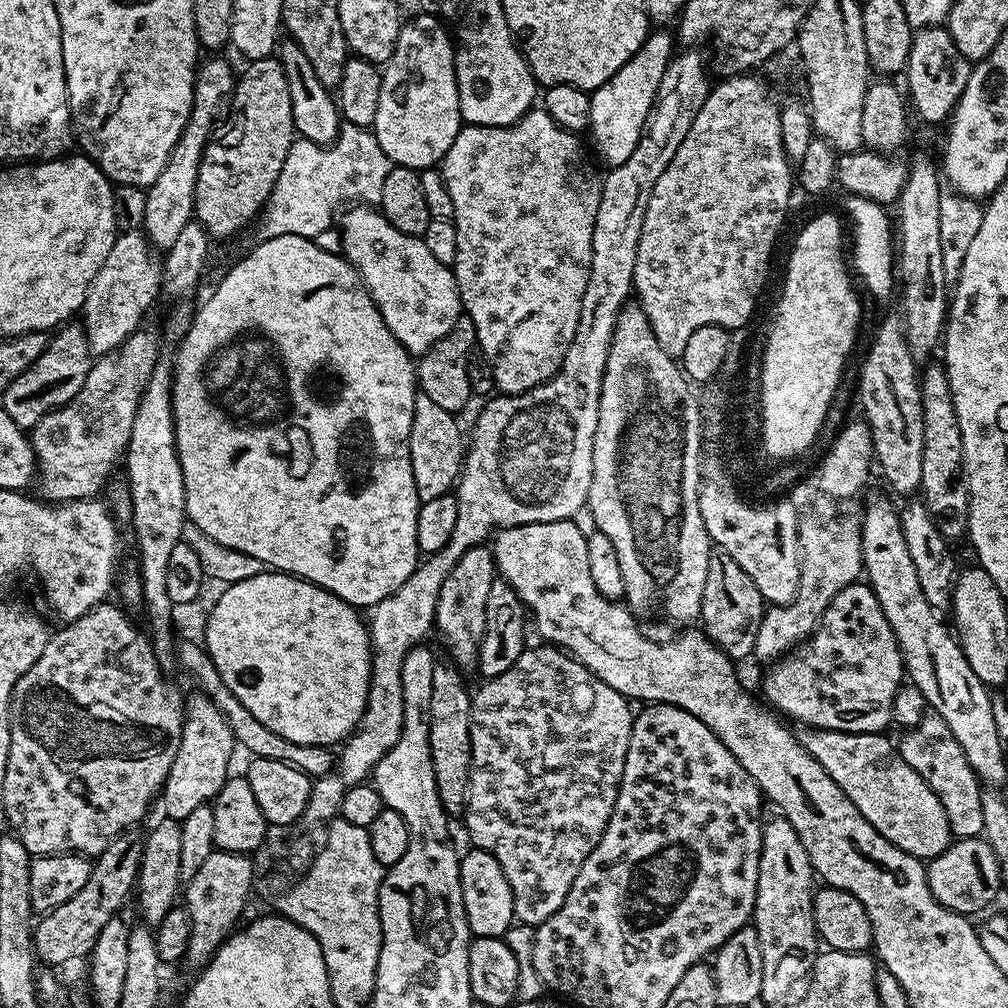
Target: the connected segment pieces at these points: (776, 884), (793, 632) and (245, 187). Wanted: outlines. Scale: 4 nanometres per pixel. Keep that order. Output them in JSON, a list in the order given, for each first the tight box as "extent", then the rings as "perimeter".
[{"extent":[752,816,820,1004],"perimeter":[[[774,816],[774,819],[765,821],[763,828],[762,838],[762,850],[759,856],[759,880],[756,887],[755,894],[755,910],[753,912],[752,927],[758,934],[758,942],[762,949],[762,990],[760,991],[761,1001],[768,1004],[780,1003],[795,986],[796,982],[803,983],[810,975],[812,969],[815,967],[815,961],[820,952],[820,939],[816,931],[816,920],[813,918],[813,898],[816,893],[816,875],[813,870],[812,863],[810,862],[809,855],[806,852],[806,848],[802,845],[800,837],[798,837],[797,831],[794,830],[788,819],[781,816]]]},{"extent":[755,516,864,662],"perimeter":[[[812,516],[800,521],[800,581],[796,597],[789,604],[769,607],[758,628],[755,659],[775,662],[804,643],[824,618],[826,606],[846,586],[861,579],[864,567],[860,520],[819,520]]]},{"extent":[194,54,294,240],"perimeter":[[[271,54],[253,59],[249,64],[252,65],[245,72],[239,73],[232,95],[232,107],[208,139],[202,162],[198,166],[194,216],[209,236],[216,240],[224,240],[242,231],[252,219],[255,221],[261,215],[278,182],[278,174],[282,174],[282,162],[286,162],[286,154],[294,139],[290,86],[286,86],[286,70],[282,70],[282,62]]]}]

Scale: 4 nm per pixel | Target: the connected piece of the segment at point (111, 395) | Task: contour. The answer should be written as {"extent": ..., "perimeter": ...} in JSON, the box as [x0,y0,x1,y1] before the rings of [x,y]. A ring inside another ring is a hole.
{"extent":[30,326,162,504],"perimeter":[[[141,326],[126,338],[126,342],[112,352],[99,357],[93,363],[90,374],[86,374],[86,382],[82,382],[82,390],[70,398],[62,407],[54,409],[42,422],[30,429],[32,449],[38,465],[39,495],[45,501],[54,504],[65,504],[71,500],[90,500],[99,497],[106,485],[113,479],[112,471],[125,459],[125,452],[130,442],[134,416],[138,413],[139,399],[146,390],[155,364],[162,359],[160,353],[161,333]]]}

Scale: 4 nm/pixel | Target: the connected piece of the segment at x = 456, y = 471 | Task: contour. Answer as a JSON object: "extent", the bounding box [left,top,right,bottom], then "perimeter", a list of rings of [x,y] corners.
{"extent":[410,395,466,504],"perimeter":[[[417,395],[414,402],[414,426],[410,430],[410,466],[414,470],[414,486],[421,504],[451,493],[459,479],[466,455],[465,437],[460,437],[460,424],[453,413],[442,410],[431,398]]]}

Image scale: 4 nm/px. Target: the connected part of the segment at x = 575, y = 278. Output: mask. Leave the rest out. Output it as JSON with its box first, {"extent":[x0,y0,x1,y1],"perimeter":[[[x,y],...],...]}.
{"extent":[439,106,602,396],"perimeter":[[[536,106],[518,122],[505,128],[491,128],[477,124],[461,127],[460,133],[454,138],[453,145],[447,150],[439,165],[440,173],[444,175],[446,182],[446,190],[450,190],[450,198],[454,202],[452,219],[455,220],[458,230],[458,258],[454,271],[460,306],[463,315],[468,316],[470,322],[474,322],[476,343],[479,351],[483,352],[494,370],[496,388],[510,396],[516,396],[519,392],[525,392],[539,384],[546,384],[562,366],[566,358],[566,350],[570,350],[570,342],[574,342],[574,334],[578,330],[578,318],[582,314],[582,298],[586,294],[586,282],[590,278],[592,269],[594,218],[598,218],[598,202],[602,187],[601,173],[596,173],[597,165],[586,144],[584,149],[580,139],[577,133],[568,132],[562,126],[558,126],[558,122],[554,122],[554,118],[550,118],[550,114],[544,111],[543,107]]]}

